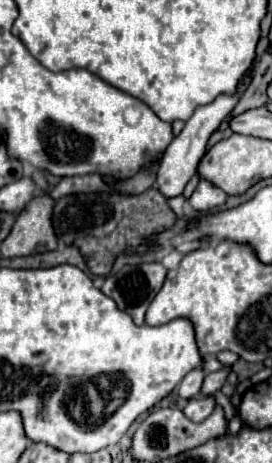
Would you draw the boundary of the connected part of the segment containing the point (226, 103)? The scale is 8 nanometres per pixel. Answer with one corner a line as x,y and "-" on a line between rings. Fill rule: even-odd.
250,74
244,76
244,80
240,82
240,88
238,88
238,94
234,96
218,96
214,102
206,104
206,106
200,106
192,118
186,122
184,130
172,140
172,144
166,148
164,156
162,156
162,162
160,162
160,168
158,168
158,174
156,174
156,186
158,190
166,196
166,198
176,198
184,192
188,180
196,174
196,168
198,168
198,162
200,158
204,156
206,152
206,146
208,146
208,140
210,136
214,134
214,130
218,130
220,122
232,112
232,108
236,106
238,98
242,96
242,92
246,90
246,86
250,84

